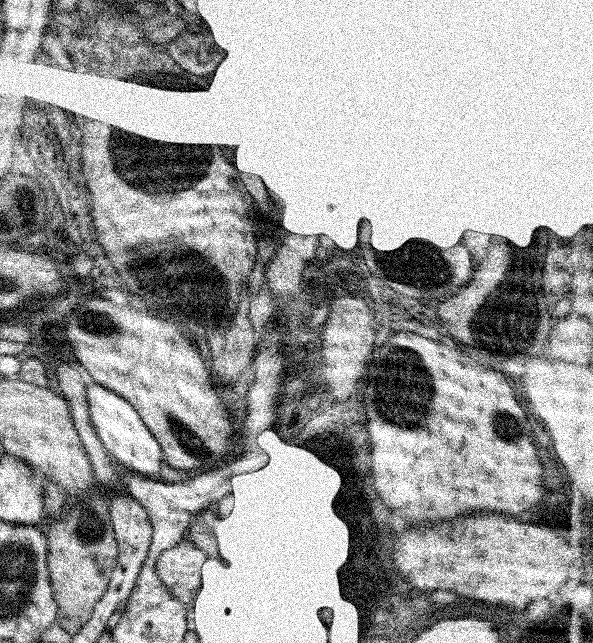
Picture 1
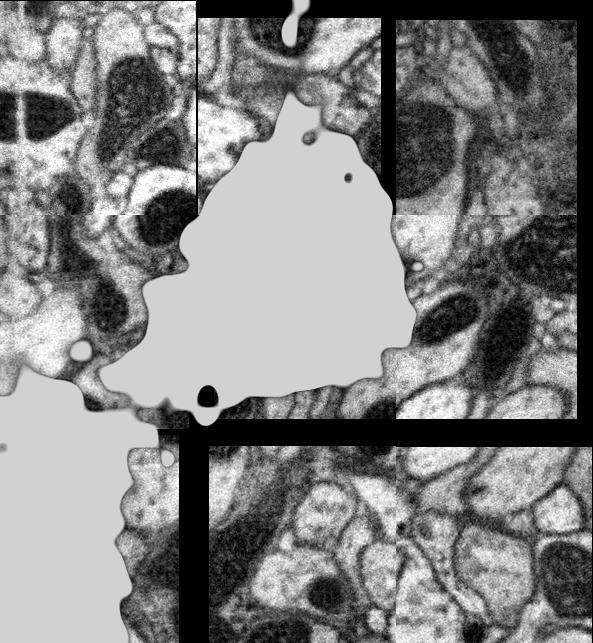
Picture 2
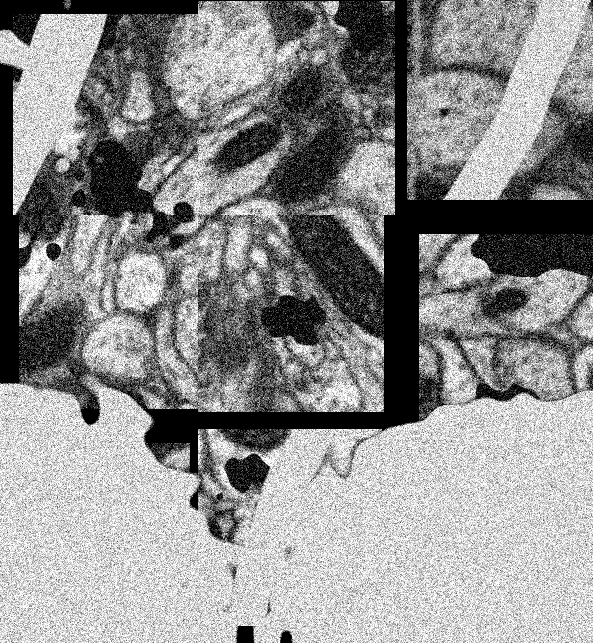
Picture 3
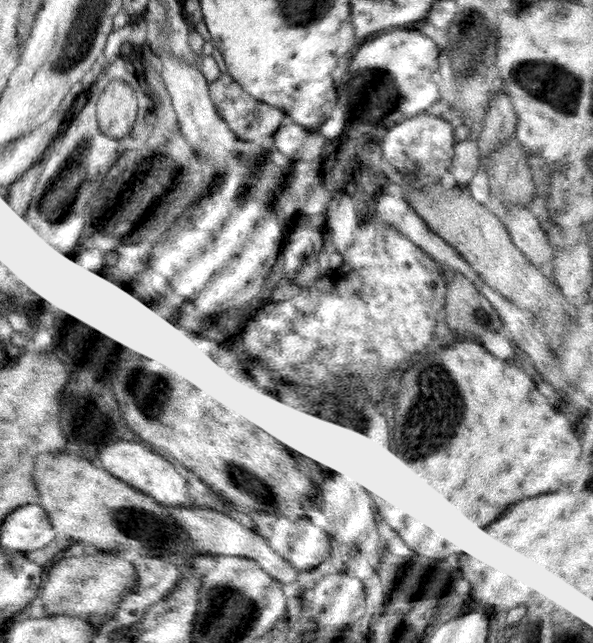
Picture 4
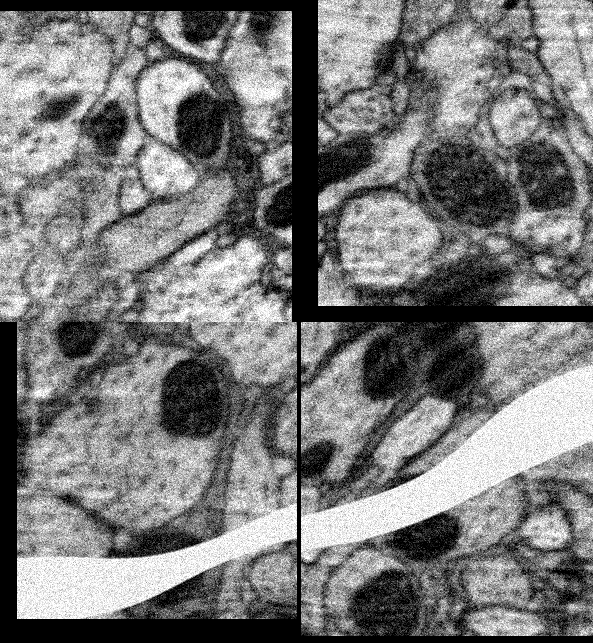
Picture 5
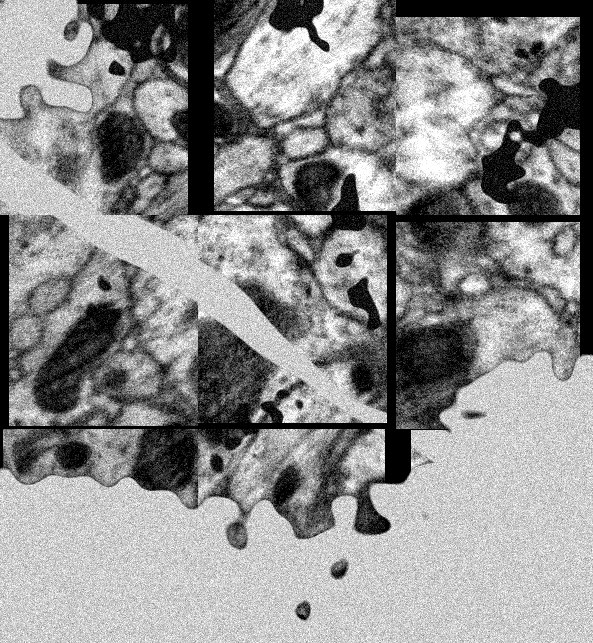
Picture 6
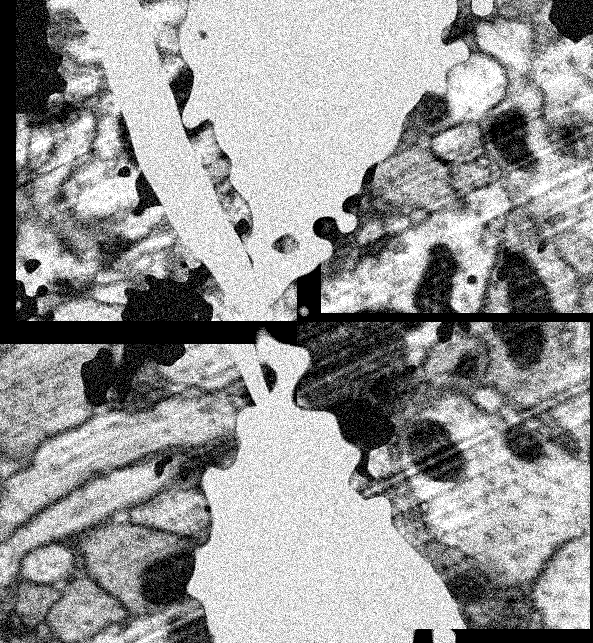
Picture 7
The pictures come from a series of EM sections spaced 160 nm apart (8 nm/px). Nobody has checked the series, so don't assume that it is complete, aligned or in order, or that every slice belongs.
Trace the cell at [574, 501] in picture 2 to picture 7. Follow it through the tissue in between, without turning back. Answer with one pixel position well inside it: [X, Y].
[52, 565]

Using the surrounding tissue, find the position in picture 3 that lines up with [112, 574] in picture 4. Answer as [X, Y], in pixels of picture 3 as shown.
[512, 369]

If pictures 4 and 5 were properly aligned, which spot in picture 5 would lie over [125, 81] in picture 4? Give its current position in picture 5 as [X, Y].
[509, 91]

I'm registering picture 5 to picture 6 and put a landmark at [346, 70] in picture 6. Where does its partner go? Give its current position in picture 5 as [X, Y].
[354, 88]

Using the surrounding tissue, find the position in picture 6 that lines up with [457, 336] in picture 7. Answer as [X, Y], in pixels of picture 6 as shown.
[130, 365]

